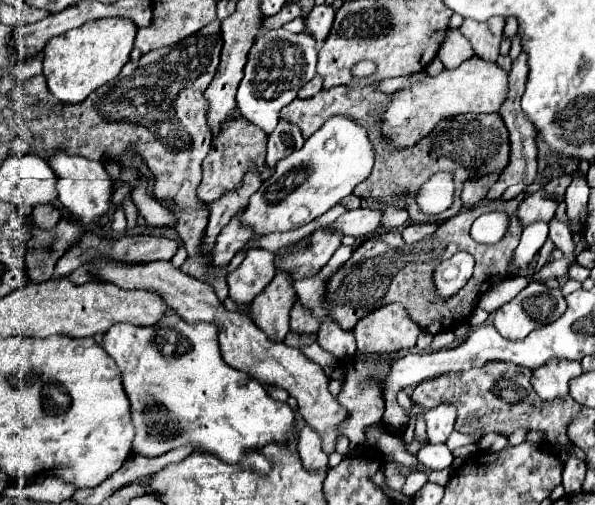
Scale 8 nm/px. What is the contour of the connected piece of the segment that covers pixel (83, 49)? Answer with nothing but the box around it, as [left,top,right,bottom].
[44,19,138,103]

